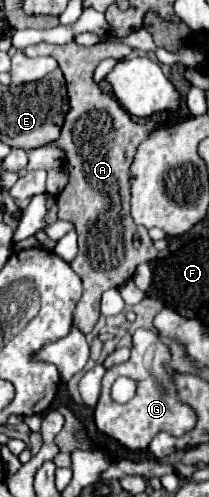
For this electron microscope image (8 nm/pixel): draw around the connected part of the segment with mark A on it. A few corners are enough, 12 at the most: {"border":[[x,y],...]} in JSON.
{"border":[[115,42],[35,44],[63,70],[59,140],[83,280],[73,326],[157,256],[129,214],[127,168],[157,124],[137,124],[93,82]]}

